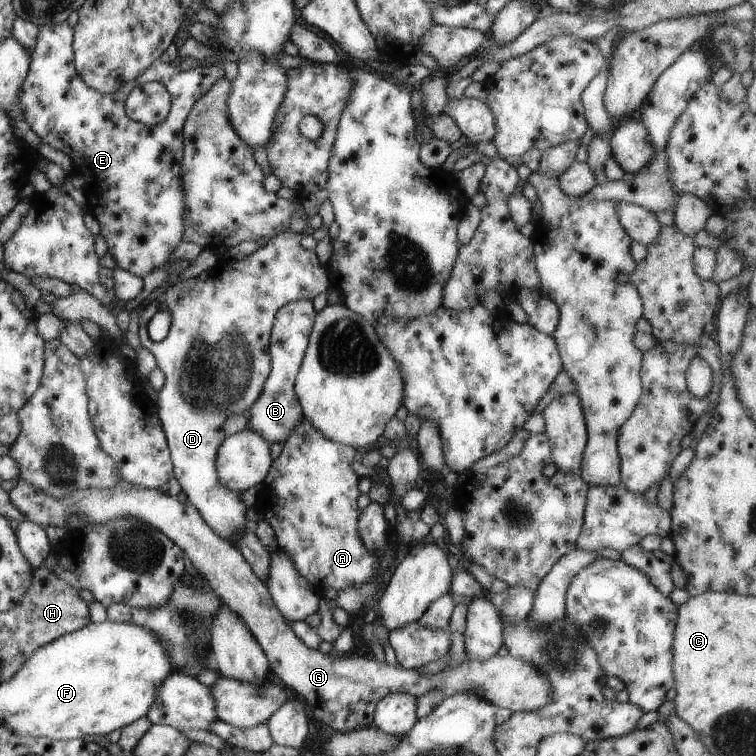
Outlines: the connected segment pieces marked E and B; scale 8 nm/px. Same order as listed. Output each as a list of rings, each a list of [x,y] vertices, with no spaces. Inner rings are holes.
[[[54,23],[53,25],[42,25],[37,26],[37,37],[33,49],[28,54],[30,60],[27,73],[25,74],[25,79],[21,82],[18,92],[16,93],[16,104],[19,108],[19,112],[22,113],[22,120],[29,125],[29,128],[39,137],[41,143],[48,144],[51,148],[59,150],[71,160],[71,166],[73,167],[72,173],[81,174],[84,179],[84,195],[86,198],[85,209],[90,212],[90,214],[99,223],[100,231],[99,235],[105,239],[107,243],[107,251],[111,254],[115,265],[130,274],[137,277],[144,277],[150,274],[154,269],[162,266],[167,260],[168,255],[175,249],[175,246],[182,241],[182,235],[184,232],[184,202],[183,202],[183,186],[181,186],[181,160],[183,157],[183,138],[182,129],[189,113],[191,106],[218,80],[220,77],[224,76],[223,71],[210,63],[207,66],[194,67],[189,70],[179,70],[177,62],[161,62],[161,60],[156,59],[154,62],[148,65],[138,76],[135,76],[132,80],[125,82],[120,85],[114,92],[110,94],[100,94],[94,89],[89,89],[79,78],[77,72],[72,66],[72,28],[69,24]],[[148,81],[156,81],[157,83],[163,84],[166,87],[167,93],[170,95],[170,108],[165,119],[159,124],[154,126],[146,126],[142,123],[131,121],[124,112],[124,103],[129,92],[139,84],[147,83]]]
[[[311,299],[290,301],[282,305],[275,314],[268,343],[270,372],[263,384],[260,396],[247,410],[249,416],[245,426],[261,434],[270,444],[283,443],[294,424],[303,416],[294,392],[294,381],[307,347],[315,316],[316,312]]]

